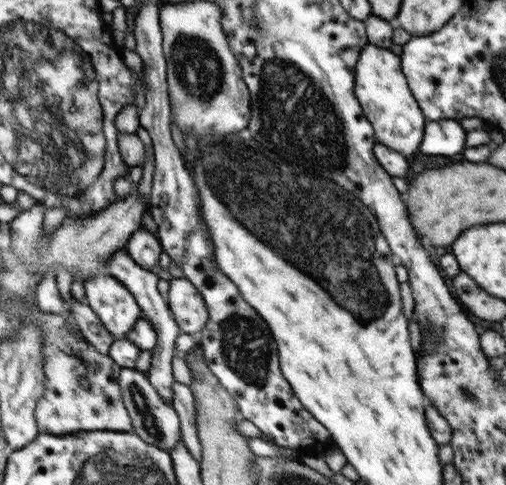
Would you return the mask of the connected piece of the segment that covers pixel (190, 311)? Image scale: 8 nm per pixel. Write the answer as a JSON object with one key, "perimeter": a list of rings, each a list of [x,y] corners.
{"perimeter":[[[173,278],[166,300],[179,328],[198,337],[209,321],[209,310],[197,286],[186,278]]]}

